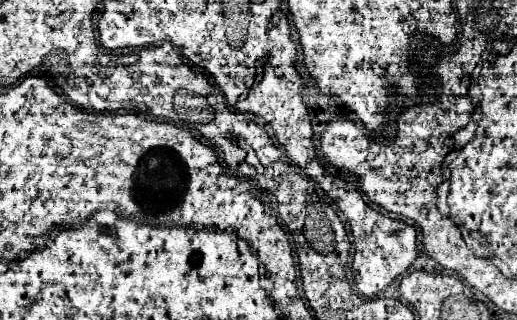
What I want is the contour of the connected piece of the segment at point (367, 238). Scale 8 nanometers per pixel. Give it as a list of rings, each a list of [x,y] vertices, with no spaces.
[[[352,190],[352,199],[344,199],[344,201],[342,201],[342,195],[336,197],[336,205],[348,220],[352,237],[354,237],[354,241],[352,241],[354,285],[362,295],[370,297],[370,295],[376,295],[378,291],[382,291],[386,285],[390,285],[394,281],[394,277],[398,277],[400,273],[406,271],[406,267],[412,265],[412,261],[418,255],[416,229],[404,221],[396,221],[396,219],[390,219],[390,217],[374,211],[363,199],[360,199],[359,195],[356,195],[356,192]]]

